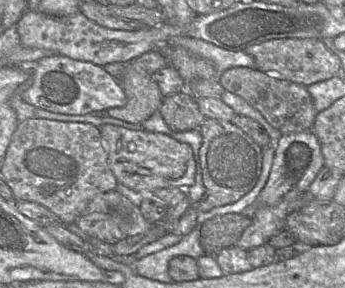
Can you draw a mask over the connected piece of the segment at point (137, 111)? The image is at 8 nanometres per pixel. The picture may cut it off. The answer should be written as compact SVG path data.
M137 62L125 64L124 74L119 81L125 91L127 103L123 107L109 108L113 118L134 124L143 124L153 113L160 110L163 95L151 74Z

